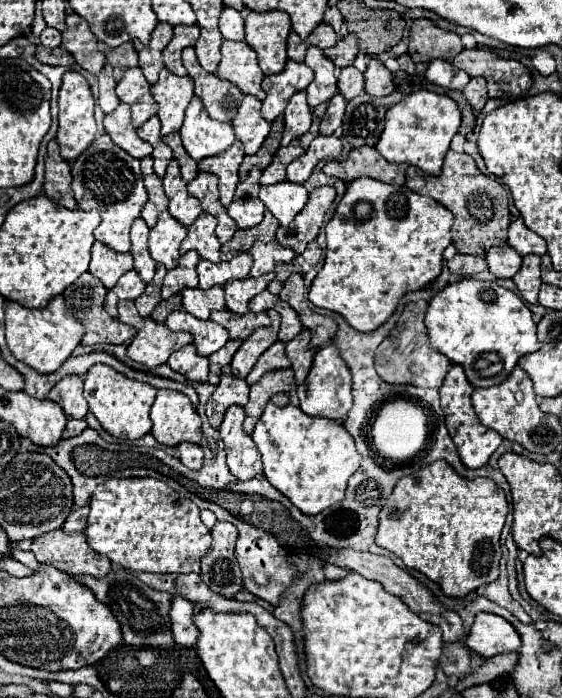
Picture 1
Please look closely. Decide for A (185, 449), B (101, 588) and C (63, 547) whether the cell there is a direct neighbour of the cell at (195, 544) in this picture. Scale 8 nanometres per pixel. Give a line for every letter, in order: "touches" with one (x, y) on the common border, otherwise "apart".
A: apart
B: touches (123, 567)
C: touches (96, 551)

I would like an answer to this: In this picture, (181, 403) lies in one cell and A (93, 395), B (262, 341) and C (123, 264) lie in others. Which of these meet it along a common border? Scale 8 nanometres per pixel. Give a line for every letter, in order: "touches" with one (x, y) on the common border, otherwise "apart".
A: touches (149, 411)
B: apart
C: apart

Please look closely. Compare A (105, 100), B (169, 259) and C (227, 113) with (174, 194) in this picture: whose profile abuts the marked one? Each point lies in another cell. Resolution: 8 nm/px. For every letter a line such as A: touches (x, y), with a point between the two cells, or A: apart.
A: apart
B: touches (176, 219)
C: apart

